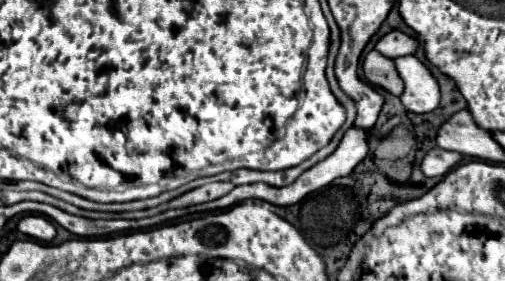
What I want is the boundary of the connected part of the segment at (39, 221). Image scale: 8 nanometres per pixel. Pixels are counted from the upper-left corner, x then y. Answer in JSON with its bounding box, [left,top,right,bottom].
[16,215,56,241]

